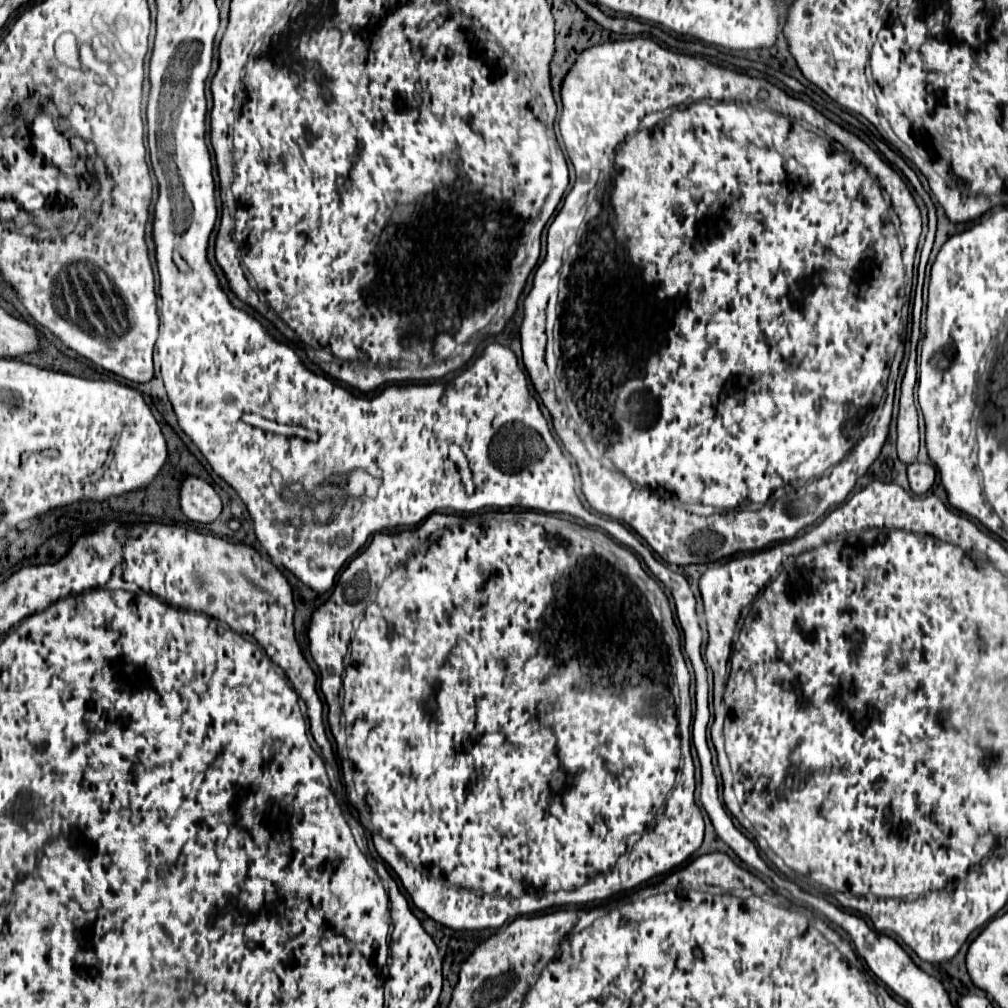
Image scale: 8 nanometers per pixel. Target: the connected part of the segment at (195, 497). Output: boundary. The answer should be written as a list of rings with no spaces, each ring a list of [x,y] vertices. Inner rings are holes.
[[[190,473],[184,475],[180,497],[182,497],[182,513],[190,521],[212,523],[222,511],[220,495],[214,491],[214,487],[208,481],[196,475]]]

